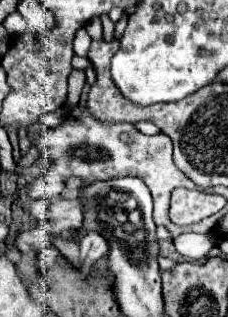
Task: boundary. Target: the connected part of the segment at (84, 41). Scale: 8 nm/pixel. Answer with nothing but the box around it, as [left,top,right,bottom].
[73,28,91,56]

